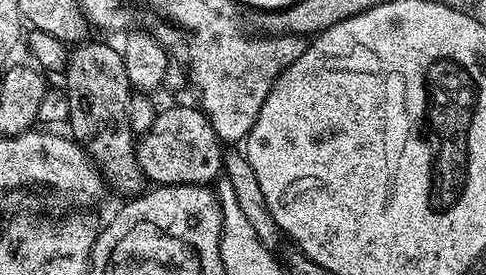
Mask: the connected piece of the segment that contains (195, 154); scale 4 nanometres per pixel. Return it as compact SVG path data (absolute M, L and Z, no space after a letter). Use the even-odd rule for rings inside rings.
M198 106L160 110L152 127L141 135L135 148L144 177L155 185L210 184L218 180L223 171L223 153L221 140Z

